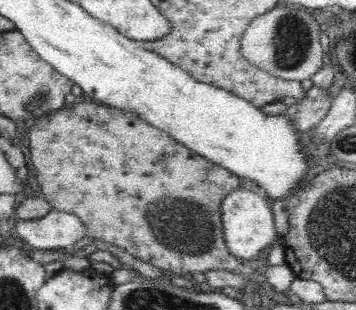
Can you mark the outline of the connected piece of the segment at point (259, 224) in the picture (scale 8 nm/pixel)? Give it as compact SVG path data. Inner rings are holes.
M242 187L232 191L221 201L219 209L223 222L224 240L231 255L244 261L255 261L263 257L263 253L277 243L279 235L275 230L275 219L271 208L263 191L253 192Z

